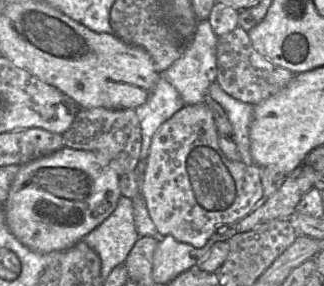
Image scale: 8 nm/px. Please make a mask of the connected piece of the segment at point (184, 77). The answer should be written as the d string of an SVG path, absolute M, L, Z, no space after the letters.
M208 19L198 21L193 38L184 44L182 55L160 73L148 99L135 108L142 134L140 160L147 159L153 135L166 120L185 105L204 101L209 85L216 81L217 77L217 38Z

